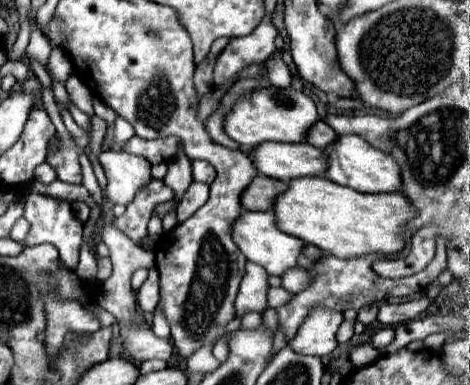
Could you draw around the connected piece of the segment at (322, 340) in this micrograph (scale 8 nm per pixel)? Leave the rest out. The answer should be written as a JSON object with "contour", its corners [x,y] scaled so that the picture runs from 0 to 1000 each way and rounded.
{"contour":[[[674,792],[636,849],[628,886],[615,896],[640,922],[700,922],[717,901],[717,855],[726,839],[730,813]]]}

